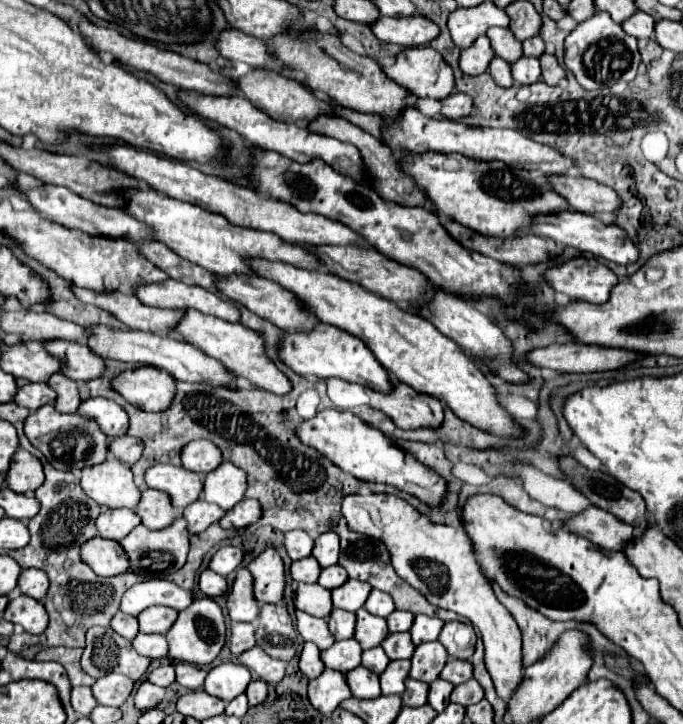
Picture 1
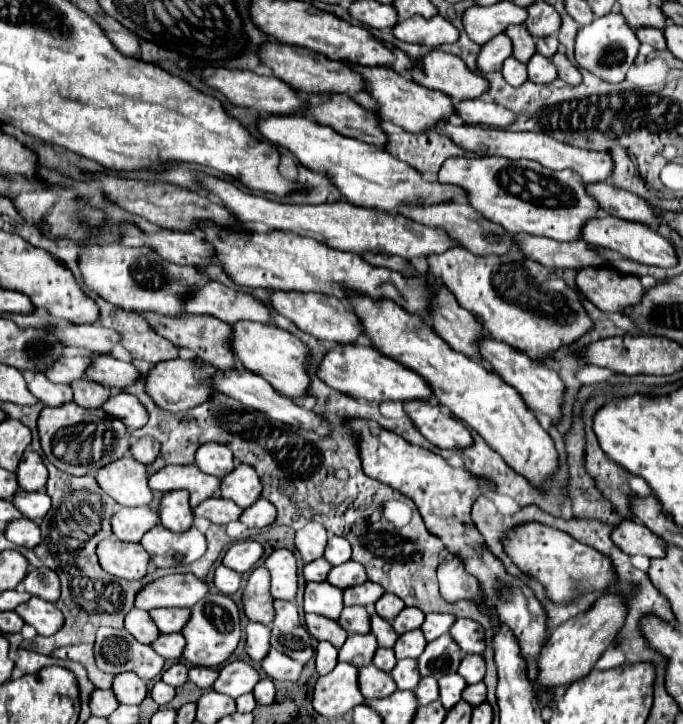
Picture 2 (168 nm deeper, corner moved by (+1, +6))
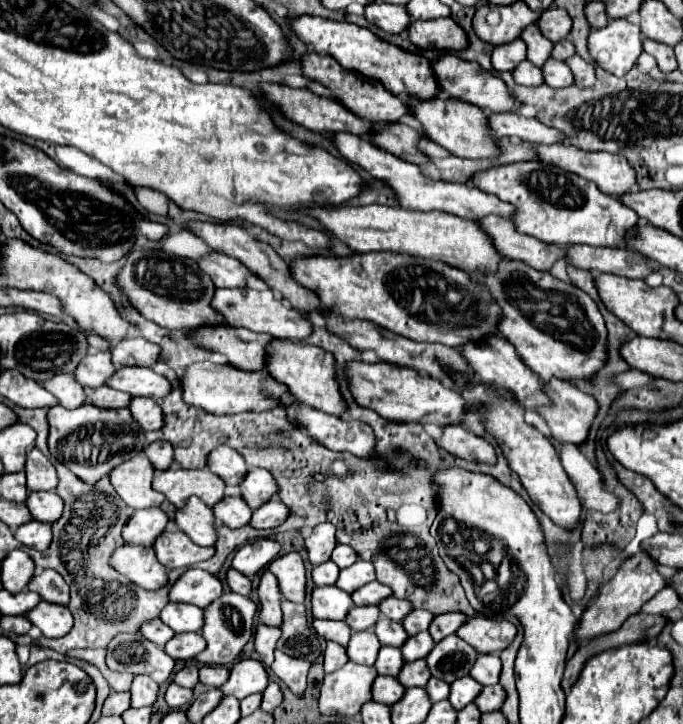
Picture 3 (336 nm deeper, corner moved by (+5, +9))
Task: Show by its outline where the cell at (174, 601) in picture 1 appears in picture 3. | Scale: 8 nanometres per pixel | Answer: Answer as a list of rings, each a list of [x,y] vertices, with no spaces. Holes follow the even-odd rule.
[[[189,568],[171,588],[171,602],[187,602],[199,608],[207,608],[213,600],[217,600],[223,594],[223,584],[213,574]]]

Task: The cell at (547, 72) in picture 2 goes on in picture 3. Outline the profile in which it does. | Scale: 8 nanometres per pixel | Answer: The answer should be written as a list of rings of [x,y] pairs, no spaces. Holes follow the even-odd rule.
[[[551,58],[541,70],[545,76],[545,84],[549,84],[551,88],[567,88],[567,86],[575,84],[573,72],[569,70],[569,66],[565,62]]]

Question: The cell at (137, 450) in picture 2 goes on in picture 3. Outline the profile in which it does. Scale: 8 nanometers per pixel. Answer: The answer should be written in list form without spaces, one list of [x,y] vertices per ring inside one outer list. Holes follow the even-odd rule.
[[[153,442],[145,448],[145,454],[157,470],[167,470],[173,464],[173,446],[169,442]]]

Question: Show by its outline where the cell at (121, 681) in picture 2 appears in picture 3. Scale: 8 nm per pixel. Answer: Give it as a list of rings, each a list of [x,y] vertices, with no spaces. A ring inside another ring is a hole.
[[[135,676],[135,682],[131,684],[131,706],[153,706],[153,702],[157,700],[157,692],[159,684],[155,680],[151,680],[149,676]]]

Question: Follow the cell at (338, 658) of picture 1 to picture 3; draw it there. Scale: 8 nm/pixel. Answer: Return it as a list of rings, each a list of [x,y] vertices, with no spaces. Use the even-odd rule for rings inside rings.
[[[367,630],[367,632],[355,632],[351,636],[351,642],[347,646],[347,654],[349,654],[349,660],[355,662],[355,664],[367,664],[367,666],[373,666],[375,660],[377,660],[377,652],[379,652],[381,644],[375,636],[373,630]]]

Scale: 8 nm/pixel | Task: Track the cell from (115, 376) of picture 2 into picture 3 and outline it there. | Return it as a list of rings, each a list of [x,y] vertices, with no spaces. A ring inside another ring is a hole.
[[[139,366],[119,368],[115,376],[111,376],[111,382],[107,384],[131,396],[149,396],[149,398],[165,398],[173,390],[167,378],[159,376],[153,370],[139,368]]]

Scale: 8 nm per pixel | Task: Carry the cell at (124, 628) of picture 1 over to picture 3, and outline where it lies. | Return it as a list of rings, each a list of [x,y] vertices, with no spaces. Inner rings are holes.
[[[161,620],[147,622],[147,626],[141,630],[141,634],[143,634],[147,640],[155,642],[157,646],[165,646],[165,644],[175,636],[175,632],[173,632],[169,626],[165,626]]]

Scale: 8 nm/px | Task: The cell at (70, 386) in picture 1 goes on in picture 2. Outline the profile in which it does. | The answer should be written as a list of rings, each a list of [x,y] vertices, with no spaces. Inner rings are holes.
[[[89,379],[73,381],[71,389],[73,389],[73,401],[79,407],[85,407],[85,409],[97,409],[97,407],[101,407],[103,401],[107,401],[107,397],[111,395],[109,387],[103,387],[99,383],[89,381]]]

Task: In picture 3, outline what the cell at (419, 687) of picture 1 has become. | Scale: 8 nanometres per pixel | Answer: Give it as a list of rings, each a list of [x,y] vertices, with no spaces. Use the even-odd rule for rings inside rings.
[[[431,678],[431,682],[425,686],[425,690],[427,690],[431,702],[439,702],[439,700],[449,698],[449,690],[451,690],[451,686],[449,686],[447,682],[439,680],[439,678]]]

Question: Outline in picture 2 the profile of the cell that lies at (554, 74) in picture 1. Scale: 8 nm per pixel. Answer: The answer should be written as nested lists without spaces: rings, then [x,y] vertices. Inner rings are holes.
[[[563,47],[551,57],[551,61],[553,61],[553,65],[557,67],[557,75],[559,75],[561,81],[565,81],[565,83],[569,83],[569,85],[579,85],[581,73],[579,73],[579,69],[565,57]]]

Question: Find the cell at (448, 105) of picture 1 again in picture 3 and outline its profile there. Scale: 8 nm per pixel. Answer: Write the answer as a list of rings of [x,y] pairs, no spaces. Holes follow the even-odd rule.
[[[491,114],[491,130],[495,130],[497,138],[509,136],[519,138],[529,146],[549,146],[549,144],[563,144],[567,138],[561,130],[549,128],[539,120],[525,118],[521,114]]]

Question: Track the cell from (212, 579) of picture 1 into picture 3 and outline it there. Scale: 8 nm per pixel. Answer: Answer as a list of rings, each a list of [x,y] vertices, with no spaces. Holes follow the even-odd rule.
[[[229,570],[227,572],[227,582],[229,582],[231,590],[237,592],[237,594],[241,594],[241,596],[249,596],[251,594],[253,586],[251,586],[251,580],[245,574],[241,574],[237,570]]]

